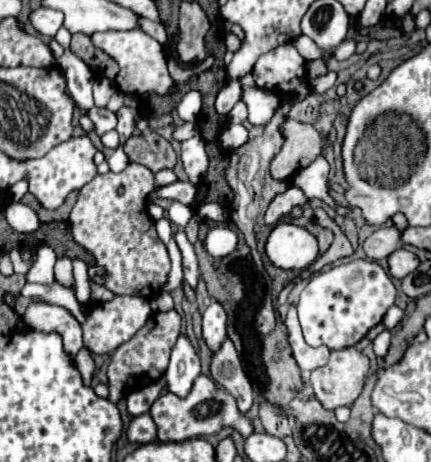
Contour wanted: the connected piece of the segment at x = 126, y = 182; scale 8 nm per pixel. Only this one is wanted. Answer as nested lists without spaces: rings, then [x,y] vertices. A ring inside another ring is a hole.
[[[129,163],[121,173],[105,173],[97,175],[93,181],[89,181],[81,191],[79,199],[71,211],[69,223],[73,239],[83,245],[87,251],[95,255],[95,261],[99,267],[103,267],[103,275],[93,275],[91,281],[97,285],[103,285],[111,289],[117,295],[141,295],[145,299],[155,297],[161,291],[161,285],[167,281],[167,273],[171,269],[171,261],[167,255],[165,245],[159,241],[155,231],[155,221],[147,213],[147,197],[155,187],[155,175],[151,169],[139,163]],[[117,187],[123,187],[123,195],[117,193]]]

